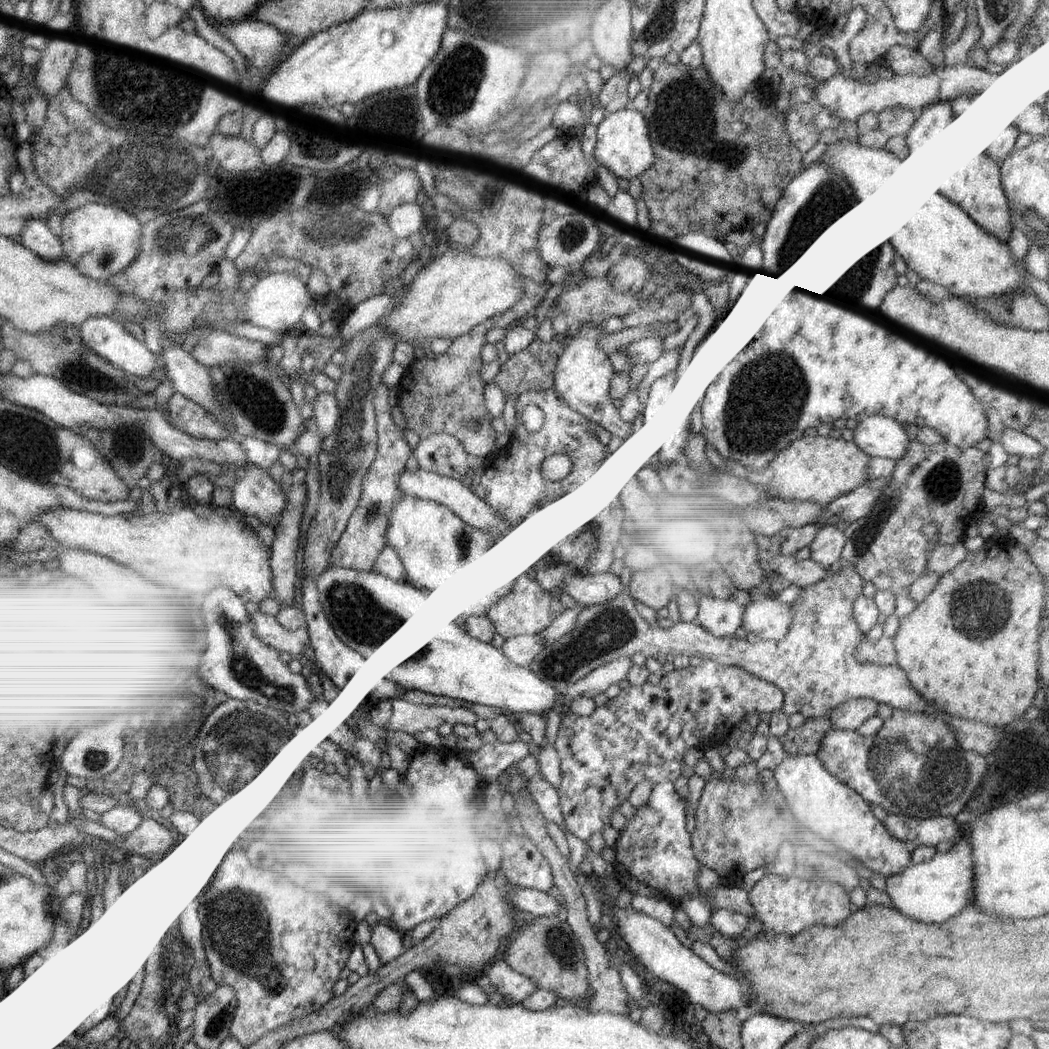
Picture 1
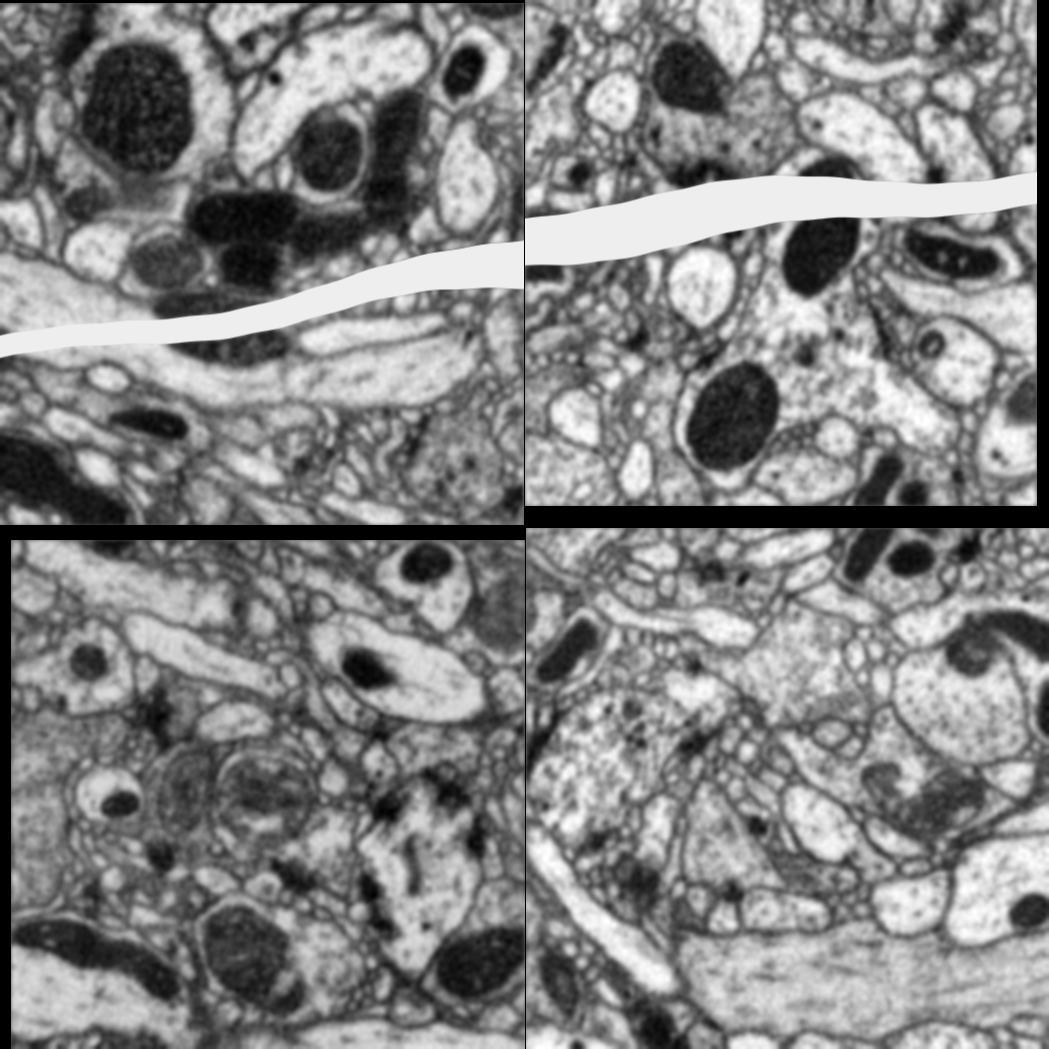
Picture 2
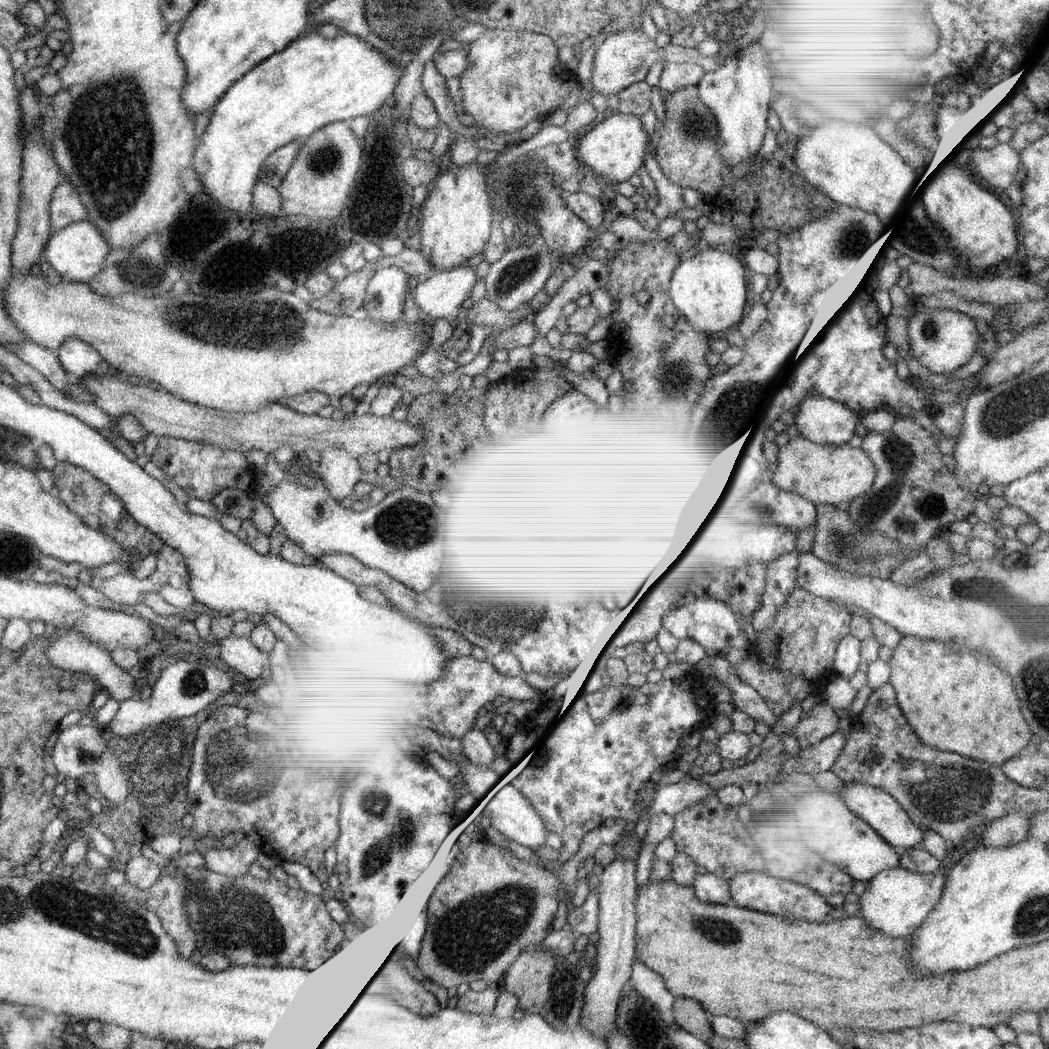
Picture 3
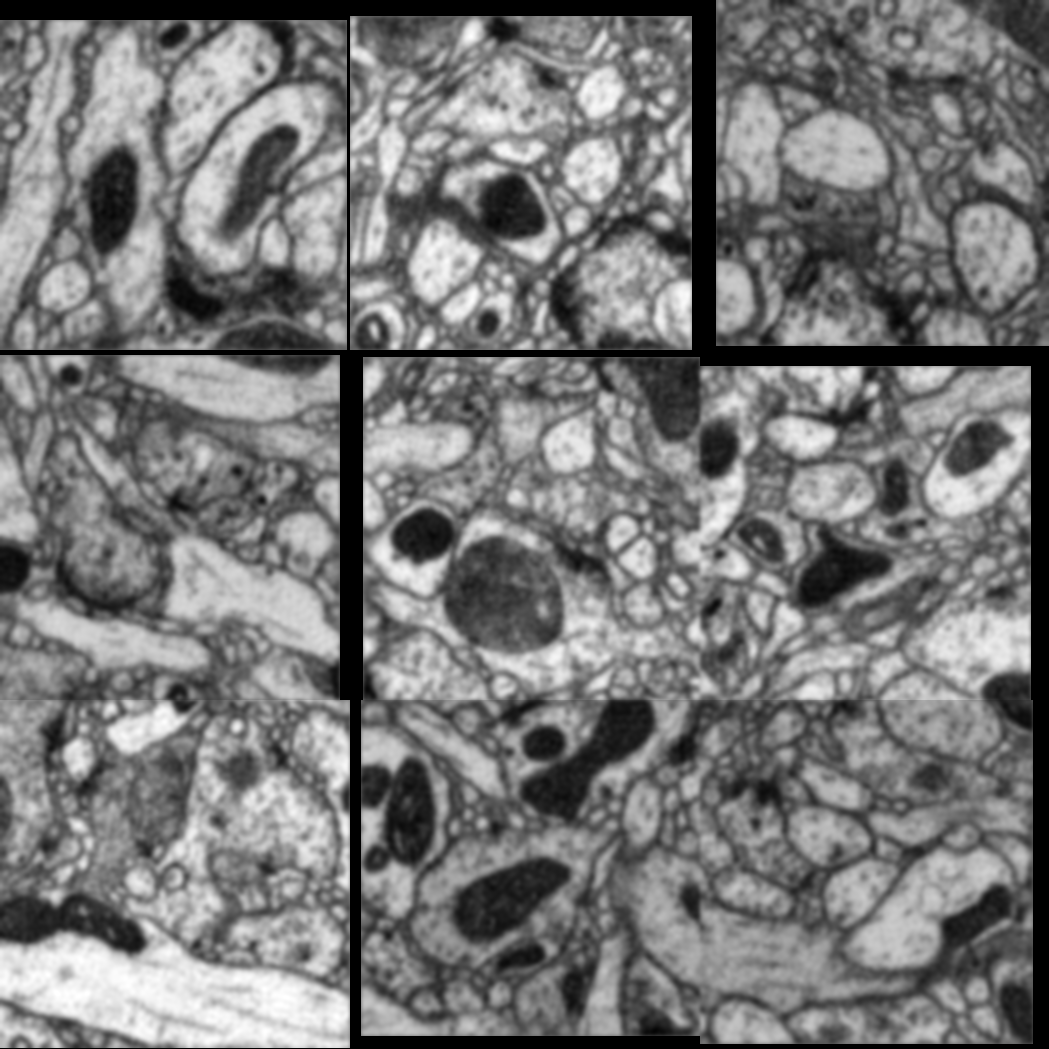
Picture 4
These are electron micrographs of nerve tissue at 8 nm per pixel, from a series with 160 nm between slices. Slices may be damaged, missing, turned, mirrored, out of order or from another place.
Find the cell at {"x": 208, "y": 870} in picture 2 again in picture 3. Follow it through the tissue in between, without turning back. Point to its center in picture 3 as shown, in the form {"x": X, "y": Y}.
{"x": 237, "y": 862}

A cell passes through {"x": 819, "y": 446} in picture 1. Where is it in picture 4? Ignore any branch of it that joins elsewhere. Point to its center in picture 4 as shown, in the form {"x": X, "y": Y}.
{"x": 828, "y": 492}

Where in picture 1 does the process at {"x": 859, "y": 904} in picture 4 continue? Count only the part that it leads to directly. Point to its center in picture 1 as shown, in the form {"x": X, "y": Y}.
{"x": 935, "y": 891}

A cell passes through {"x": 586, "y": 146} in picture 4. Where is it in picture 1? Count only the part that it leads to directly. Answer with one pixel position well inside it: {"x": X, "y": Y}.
{"x": 623, "y": 144}

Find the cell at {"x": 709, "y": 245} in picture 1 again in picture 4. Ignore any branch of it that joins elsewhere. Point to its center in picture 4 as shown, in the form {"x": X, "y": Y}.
{"x": 720, "y": 297}

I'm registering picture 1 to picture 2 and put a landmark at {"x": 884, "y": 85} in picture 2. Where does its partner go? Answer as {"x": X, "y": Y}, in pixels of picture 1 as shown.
{"x": 879, "y": 122}

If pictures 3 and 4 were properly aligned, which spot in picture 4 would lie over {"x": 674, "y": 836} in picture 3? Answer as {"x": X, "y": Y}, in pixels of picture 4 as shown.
{"x": 688, "y": 825}

